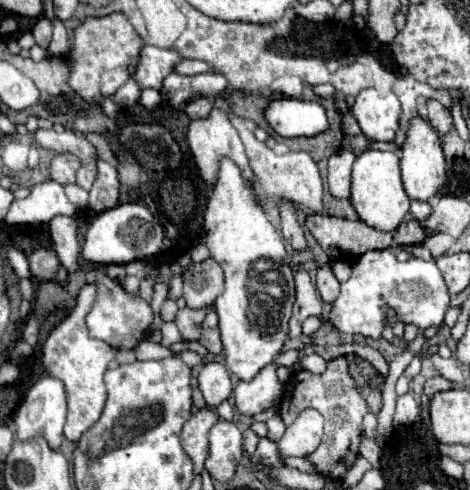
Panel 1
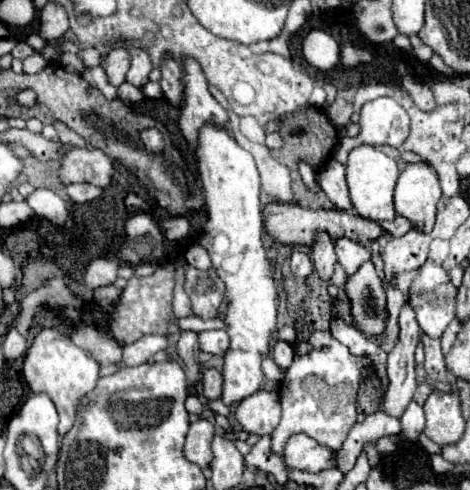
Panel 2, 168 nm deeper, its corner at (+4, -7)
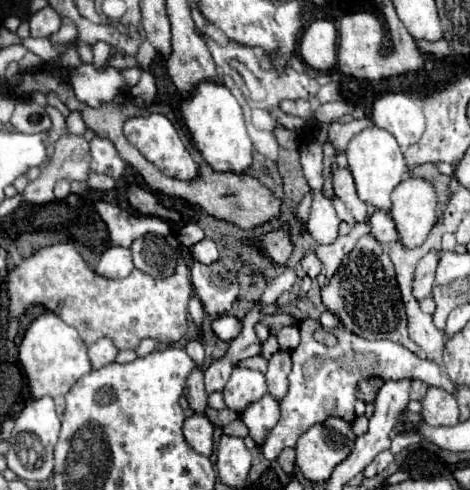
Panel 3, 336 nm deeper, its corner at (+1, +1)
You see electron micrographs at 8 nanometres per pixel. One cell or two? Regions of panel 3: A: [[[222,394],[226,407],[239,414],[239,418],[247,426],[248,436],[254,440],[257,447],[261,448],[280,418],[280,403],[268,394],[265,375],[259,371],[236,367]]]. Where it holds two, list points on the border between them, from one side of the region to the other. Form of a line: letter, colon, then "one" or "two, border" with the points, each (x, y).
A: two, border (267, 394), (265, 393), (258, 400), (251, 403), (240, 415)

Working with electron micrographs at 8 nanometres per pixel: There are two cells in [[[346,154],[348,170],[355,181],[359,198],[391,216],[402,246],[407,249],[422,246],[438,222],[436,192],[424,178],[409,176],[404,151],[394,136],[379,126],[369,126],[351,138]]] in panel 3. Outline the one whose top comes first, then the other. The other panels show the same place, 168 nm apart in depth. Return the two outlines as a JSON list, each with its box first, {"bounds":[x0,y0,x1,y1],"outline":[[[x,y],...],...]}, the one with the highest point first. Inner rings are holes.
[{"bounds":[346,125,409,211],"outline":[[[372,125],[363,129],[349,141],[346,149],[348,170],[355,181],[357,195],[366,204],[371,204],[380,211],[391,209],[391,193],[399,183],[409,176],[409,169],[401,149],[394,136],[384,128]]]},{"bounds":[387,177,438,249],"outline":[[[406,177],[391,193],[391,209],[387,211],[395,222],[398,241],[407,249],[417,248],[425,243],[428,234],[438,221],[438,201],[432,184],[424,178]]]}]

